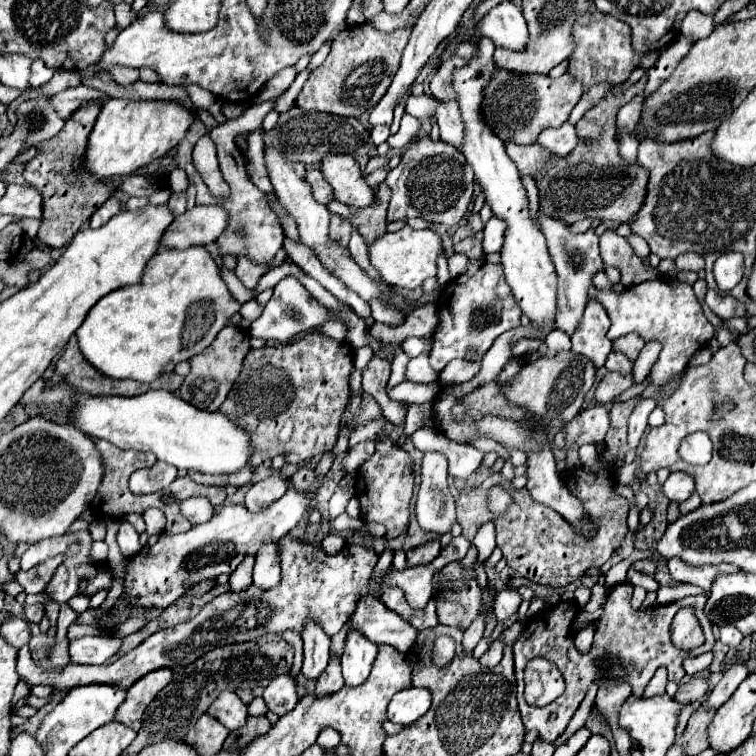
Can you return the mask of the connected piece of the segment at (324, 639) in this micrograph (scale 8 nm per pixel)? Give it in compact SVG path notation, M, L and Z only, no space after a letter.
M309 619L303 625L301 639L303 639L303 669L301 669L301 673L307 679L317 679L321 675L321 671L327 667L331 639L327 633L323 633L321 625L317 625L317 621L313 621L313 619Z

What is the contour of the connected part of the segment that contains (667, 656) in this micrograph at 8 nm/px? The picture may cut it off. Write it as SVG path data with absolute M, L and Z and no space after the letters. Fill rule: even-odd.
M629 581L619 583L619 585L609 589L607 603L603 605L603 613L601 613L599 625L595 629L593 647L587 653L579 653L575 643L573 643L575 641L575 627L573 625L575 625L575 619L579 615L579 607L575 603L559 601L557 605L541 609L539 615L535 615L535 619L527 619L525 631L513 643L515 673L517 673L517 701L519 701L519 711L521 711L525 729L527 731L537 729L541 741L553 743L565 731L569 719L573 717L579 703L587 695L589 685L593 685L593 683L599 685L599 687L629 683L633 687L631 695L641 697L659 665L667 667L669 681L681 683L681 679L685 677L685 669L683 669L685 655L679 649L673 647L671 637L669 637L671 619L681 607L693 607L705 635L705 643L699 649L691 651L691 655L695 657L695 655L701 655L701 653L713 649L715 637L713 637L713 631L711 631L713 625L704 613L705 601L707 601L705 595L691 595L691 597L685 597L685 599L675 601L675 603L655 605L655 607L647 607L647 609L633 609L631 607L631 595L633 595L633 585ZM535 655L543 655L549 661L553 661L559 667L559 671L563 673L565 683L567 683L567 689L561 695L561 701L553 701L545 707L527 705L527 701L523 699L523 669L525 669L525 663ZM551 711L557 713L555 721L549 721Z

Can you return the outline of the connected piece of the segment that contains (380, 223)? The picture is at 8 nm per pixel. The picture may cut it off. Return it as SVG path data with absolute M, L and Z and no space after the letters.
M381 183L377 189L377 195L375 195L375 203L371 207L355 209L351 217L345 217L359 231L359 235L365 239L367 245L373 245L379 237L383 237L387 233L385 211L389 205L389 197L391 197L389 187L385 183Z

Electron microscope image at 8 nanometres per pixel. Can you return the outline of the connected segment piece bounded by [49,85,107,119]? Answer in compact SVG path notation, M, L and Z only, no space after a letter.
M79 85L79 87L73 87L73 89L65 89L61 91L59 95L53 95L49 99L49 103L57 109L57 115L61 119L69 119L69 115L79 109L81 105L85 105L87 101L93 101L93 99L107 99L105 93L97 91L97 89L91 89L91 87L85 87L85 85Z

